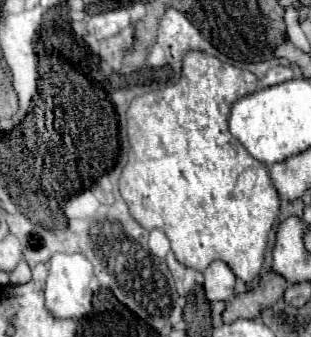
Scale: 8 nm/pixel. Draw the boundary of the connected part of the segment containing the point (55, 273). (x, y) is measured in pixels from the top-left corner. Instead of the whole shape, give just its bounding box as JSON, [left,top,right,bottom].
[45,253,93,319]

